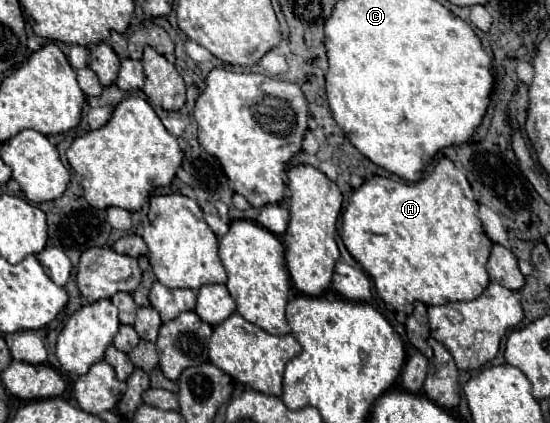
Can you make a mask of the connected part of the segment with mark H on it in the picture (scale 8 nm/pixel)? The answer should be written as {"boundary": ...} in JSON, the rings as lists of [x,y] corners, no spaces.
{"boundary":[[[440,159],[434,171],[418,183],[372,177],[354,189],[342,212],[340,237],[350,255],[372,277],[380,299],[392,305],[396,311],[410,315],[412,301],[422,301],[426,305],[470,301],[482,295],[490,283],[486,261],[492,249],[492,241],[484,233],[478,219],[478,201],[474,198],[468,179],[450,159]]]}

